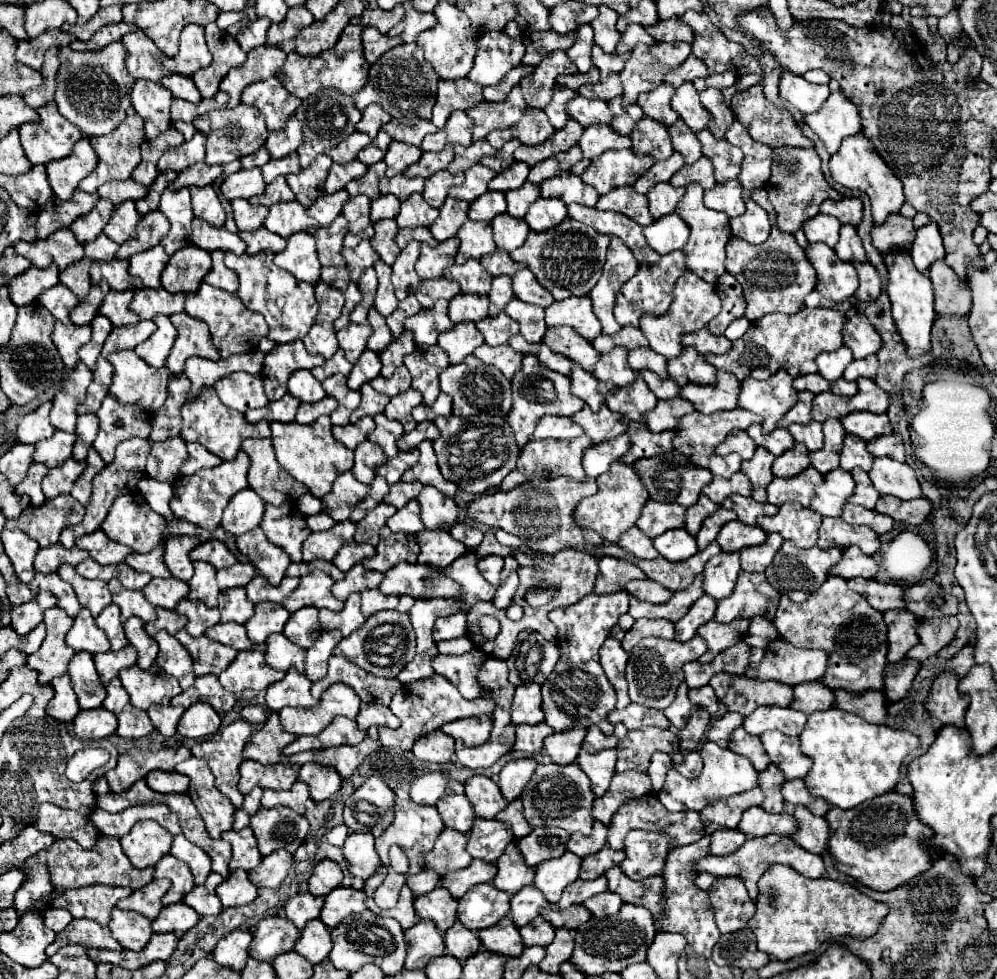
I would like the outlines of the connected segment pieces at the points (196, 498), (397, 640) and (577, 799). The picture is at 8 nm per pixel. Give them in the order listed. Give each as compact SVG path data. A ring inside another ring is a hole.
M239 451L233 461L225 461L213 469L197 471L189 477L179 477L173 483L173 497L169 503L173 515L177 519L185 519L207 531L215 531L221 523L221 515L223 515L223 509L227 507L229 499L237 491L247 489L247 471L249 471L249 455L245 451Z
M381 611L365 621L363 627L353 631L349 637L341 639L341 643L333 649L333 655L343 655L361 669L381 675L381 677L397 677L397 673L415 657L415 633L409 623L409 617L399 611ZM389 647L389 653L381 649Z
M577 763L571 765L537 765L529 785L521 793L523 801L523 815L531 827L561 827L569 833L589 835L593 827L591 805L593 805L593 791L589 779L579 769Z

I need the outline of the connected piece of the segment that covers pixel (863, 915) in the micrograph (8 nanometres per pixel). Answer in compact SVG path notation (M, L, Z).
M771 865L759 879L759 891L757 911L749 919L749 929L755 933L757 947L779 961L815 953L823 941L841 935L859 941L869 939L885 913L889 913L885 903L869 899L849 883L831 879L809 881L785 865Z

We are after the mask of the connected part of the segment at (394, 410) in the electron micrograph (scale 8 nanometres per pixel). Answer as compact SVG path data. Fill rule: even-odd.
M407 389L399 395L395 395L389 403L387 403L387 409L385 409L385 415L389 419L395 419L399 421L405 431L413 431L415 429L415 419L411 417L411 409L417 407L421 403L421 393L417 393L415 389Z

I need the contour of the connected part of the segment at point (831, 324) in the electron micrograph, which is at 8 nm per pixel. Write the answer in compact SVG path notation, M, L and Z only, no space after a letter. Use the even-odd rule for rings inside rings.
M801 309L795 315L771 313L753 321L747 333L733 341L731 349L725 355L707 355L705 361L717 369L733 373L739 381L745 377L769 379L779 369L785 369L793 379L817 373L815 357L823 351L835 351L843 345L841 325L845 323L845 313L835 309Z

